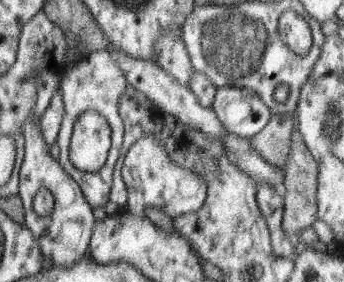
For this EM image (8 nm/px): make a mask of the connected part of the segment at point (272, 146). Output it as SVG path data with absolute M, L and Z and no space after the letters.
M276 112L271 114L269 122L254 137L251 137L252 149L254 153L258 153L260 157L266 159L266 163L274 165L274 167L282 167L282 163L288 158L290 152L290 138L294 131L294 121L288 113Z

